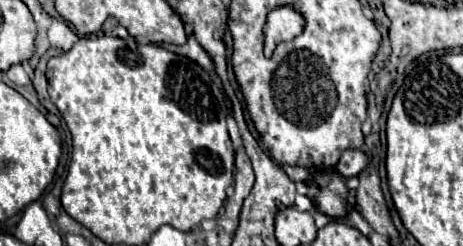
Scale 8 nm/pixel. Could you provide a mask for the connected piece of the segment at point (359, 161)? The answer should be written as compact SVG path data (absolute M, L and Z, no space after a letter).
M346 149L336 165L336 169L344 175L344 177L356 177L368 163L368 155L360 149Z

